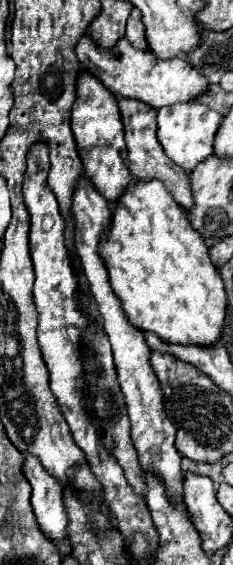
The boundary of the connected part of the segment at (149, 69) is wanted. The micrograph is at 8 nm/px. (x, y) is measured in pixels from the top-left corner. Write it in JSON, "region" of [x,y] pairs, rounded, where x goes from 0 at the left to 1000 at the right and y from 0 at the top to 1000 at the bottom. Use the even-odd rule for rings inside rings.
{"region":[[[356,64],[356,71],[339,71],[322,92],[330,92],[339,110],[408,138],[425,138],[459,156],[476,156],[476,163],[502,173],[614,177],[622,184],[639,184],[665,195],[682,195],[700,188],[777,184],[777,181],[837,181],[897,156],[897,142],[854,124],[837,124],[794,103],[682,106],[682,113],[665,113],[665,99],[648,99],[648,92],[571,85],[545,74],[545,67],[511,71],[511,78],[494,78],[494,92],[425,92],[425,85],[408,85],[408,78],[391,78],[391,71],[373,71],[373,64]]]}

